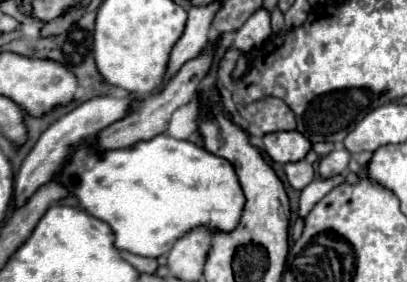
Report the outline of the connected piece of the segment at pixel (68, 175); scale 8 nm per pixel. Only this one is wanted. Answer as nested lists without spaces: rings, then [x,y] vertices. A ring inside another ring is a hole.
[[[166,133],[156,135],[150,141],[138,141],[128,149],[104,153],[96,151],[94,147],[86,147],[86,141],[82,141],[72,149],[68,159],[58,169],[56,181],[66,185],[68,193],[78,199],[84,211],[112,227],[116,249],[130,251],[140,257],[160,257],[168,253],[174,241],[196,225],[204,225],[210,231],[232,231],[238,225],[240,213],[244,209],[244,193],[240,189],[234,167],[226,159],[208,153],[196,143],[180,141]]]

